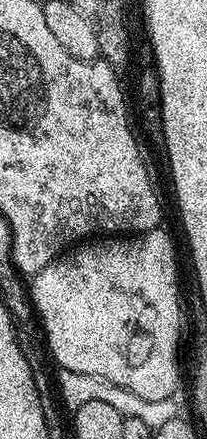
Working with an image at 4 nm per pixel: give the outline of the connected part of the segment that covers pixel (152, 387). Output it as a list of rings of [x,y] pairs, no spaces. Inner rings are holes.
[[[163,228],[134,236],[103,236],[98,240],[84,241],[60,254],[45,268],[41,268],[41,272],[30,279],[29,293],[34,313],[38,320],[40,318],[43,321],[42,333],[45,335],[50,357],[55,357],[62,369],[85,372],[85,376],[109,380],[109,384],[117,384],[133,392],[133,396],[141,396],[141,400],[165,400],[176,393],[174,390],[179,386],[179,325],[183,320],[185,322],[185,310],[181,305],[181,283],[179,284],[179,266],[175,263],[175,246]]]

